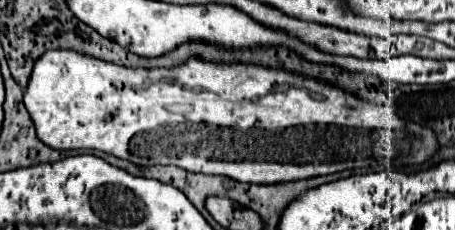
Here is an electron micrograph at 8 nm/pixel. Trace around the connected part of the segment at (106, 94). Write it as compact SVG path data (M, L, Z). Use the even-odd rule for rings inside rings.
M51 49L51 51L45 51L39 57L39 61L35 61L27 89L23 91L23 103L35 123L37 137L53 149L99 149L115 157L133 161L137 165L175 165L191 173L223 175L223 177L229 177L241 183L253 183L253 185L273 185L281 181L299 181L299 179L339 173L339 171L361 167L361 161L393 161L397 167L423 165L431 159L431 153L435 153L439 145L437 133L431 127L405 121L403 117L397 117L395 113L391 113L391 109L387 109L385 105L373 105L367 99L345 93L341 87L329 85L325 81L317 81L313 77L305 77L301 73L293 73L285 69L271 69L271 67L261 67L251 63L213 63L201 57L189 57L189 61L169 69L167 67L133 69L133 67L113 65L109 61L101 61L95 57L83 57L81 53L71 49L57 49L57 51Z

